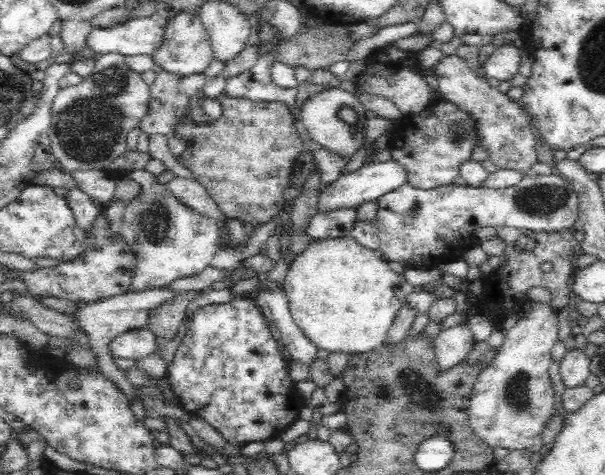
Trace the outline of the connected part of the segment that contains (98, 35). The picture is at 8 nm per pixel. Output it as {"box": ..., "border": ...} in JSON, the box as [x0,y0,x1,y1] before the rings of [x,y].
{"box":[86,16,165,56],"border":[[[155,16],[132,18],[113,27],[93,28],[86,45],[95,53],[119,52],[124,56],[155,55],[164,40],[165,27]]]}

